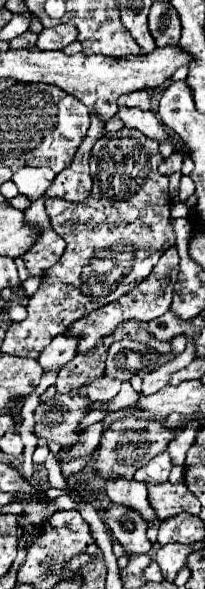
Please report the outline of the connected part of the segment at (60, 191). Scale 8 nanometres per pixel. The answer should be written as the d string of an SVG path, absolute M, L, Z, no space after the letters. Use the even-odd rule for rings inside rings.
M91 113L91 127L75 153L75 159L71 161L69 167L65 167L51 183L51 187L45 191L45 197L59 197L67 201L83 201L89 191L91 191L91 175L89 175L89 157L91 157L91 147L95 145L97 139L101 139L105 133L103 121L99 115Z

